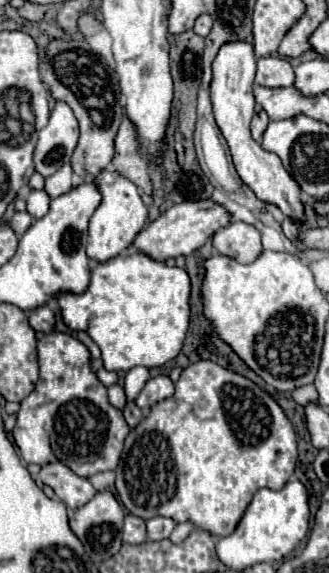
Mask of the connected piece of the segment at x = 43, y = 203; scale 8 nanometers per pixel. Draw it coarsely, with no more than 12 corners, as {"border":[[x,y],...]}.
{"border":[[44,190],[28,196],[28,214],[42,218],[48,212],[50,196]]}

